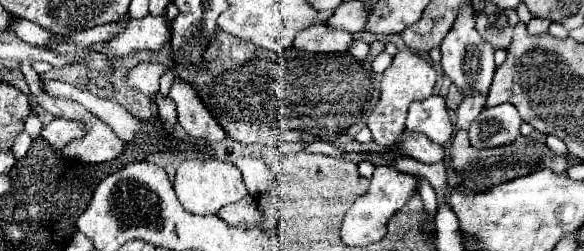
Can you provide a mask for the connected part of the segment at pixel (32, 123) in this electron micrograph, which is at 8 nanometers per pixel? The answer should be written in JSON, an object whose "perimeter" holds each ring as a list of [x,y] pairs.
{"perimeter":[[[34,112],[34,114],[28,116],[28,120],[26,120],[26,134],[28,134],[32,140],[36,140],[36,138],[40,136],[40,130],[42,130],[42,122],[40,122],[38,114]]]}

